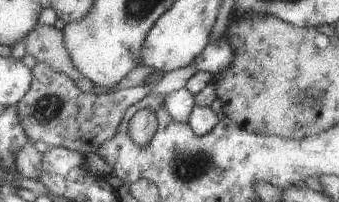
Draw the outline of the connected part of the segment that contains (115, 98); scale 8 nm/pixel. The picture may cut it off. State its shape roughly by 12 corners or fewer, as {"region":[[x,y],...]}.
{"region":[[44,62],[17,103],[26,134],[97,154],[151,83],[86,93]]}

